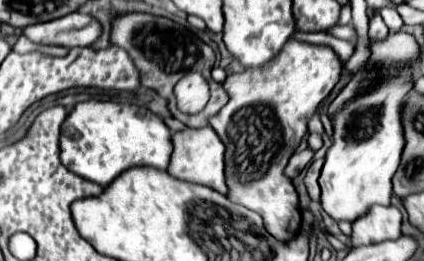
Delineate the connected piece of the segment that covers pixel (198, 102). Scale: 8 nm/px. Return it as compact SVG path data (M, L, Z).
M186 74L186 78L182 78L176 84L178 108L184 114L200 112L206 106L206 94L208 94L208 86L200 86L200 76L196 74Z

